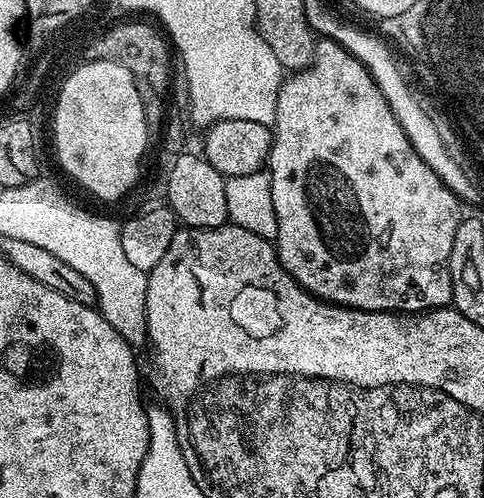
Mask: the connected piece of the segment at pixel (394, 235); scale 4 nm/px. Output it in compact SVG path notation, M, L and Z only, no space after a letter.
M320 37L315 44L311 65L304 70L294 71L283 79L283 86L277 96L269 173L274 211L277 212L277 236L273 239L275 252L283 267L293 276L293 280L297 280L297 284L301 284L316 298L333 302L336 306L351 306L354 310L389 310L408 314L441 310L452 305L449 260L453 252L453 235L461 221L460 199L439 179L437 172L433 172L433 168L429 168L429 164L425 164L425 160L421 160L417 152L413 152L409 136L401 132L401 124L397 124L397 116L393 116L389 104L385 104L385 96L381 96L381 88L377 88L373 76L345 47L332 38Z

